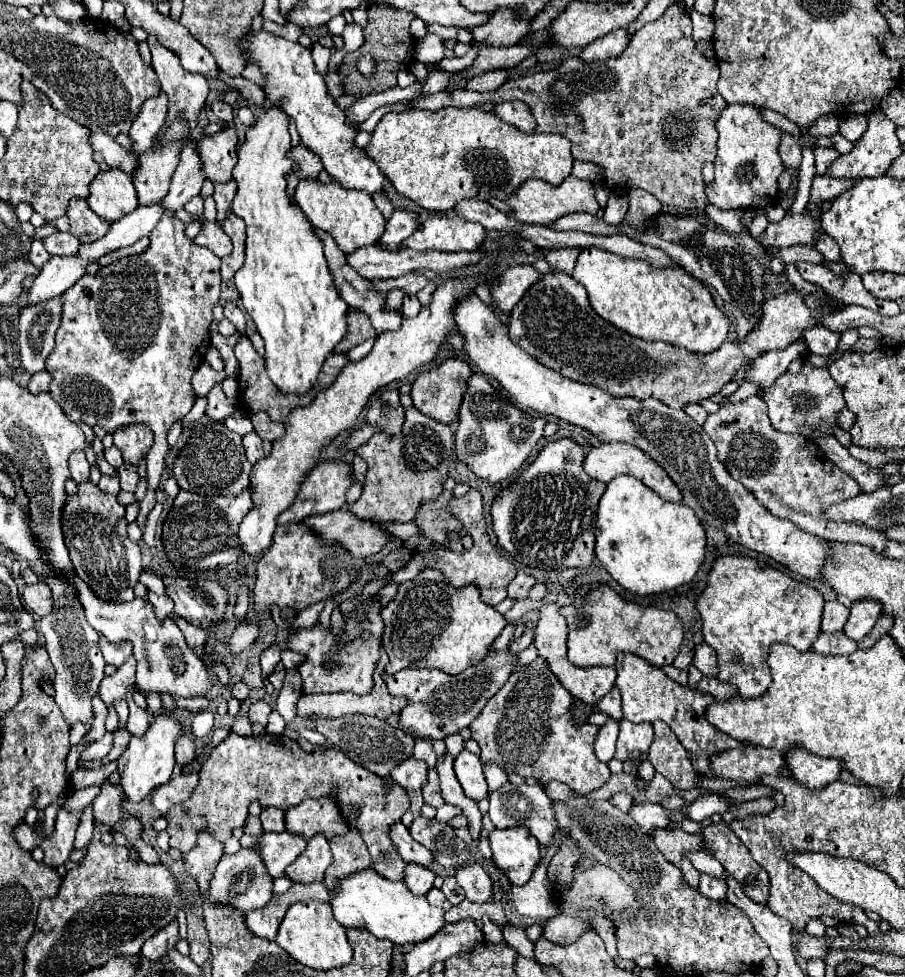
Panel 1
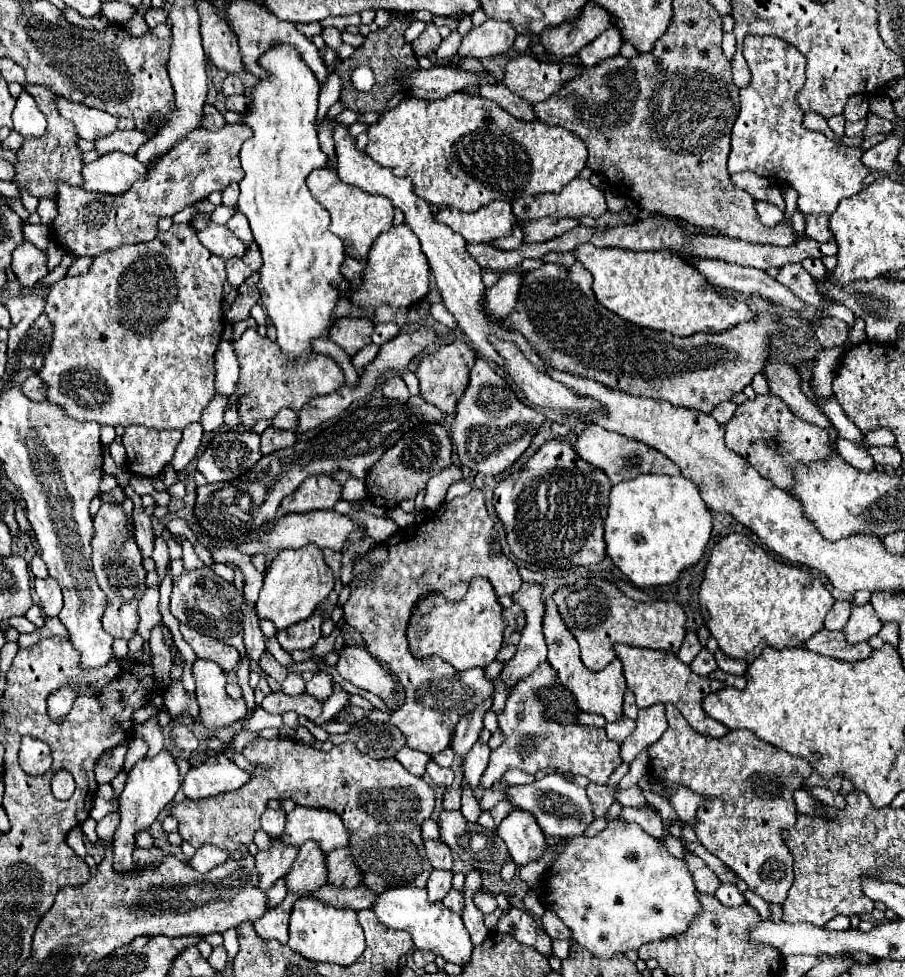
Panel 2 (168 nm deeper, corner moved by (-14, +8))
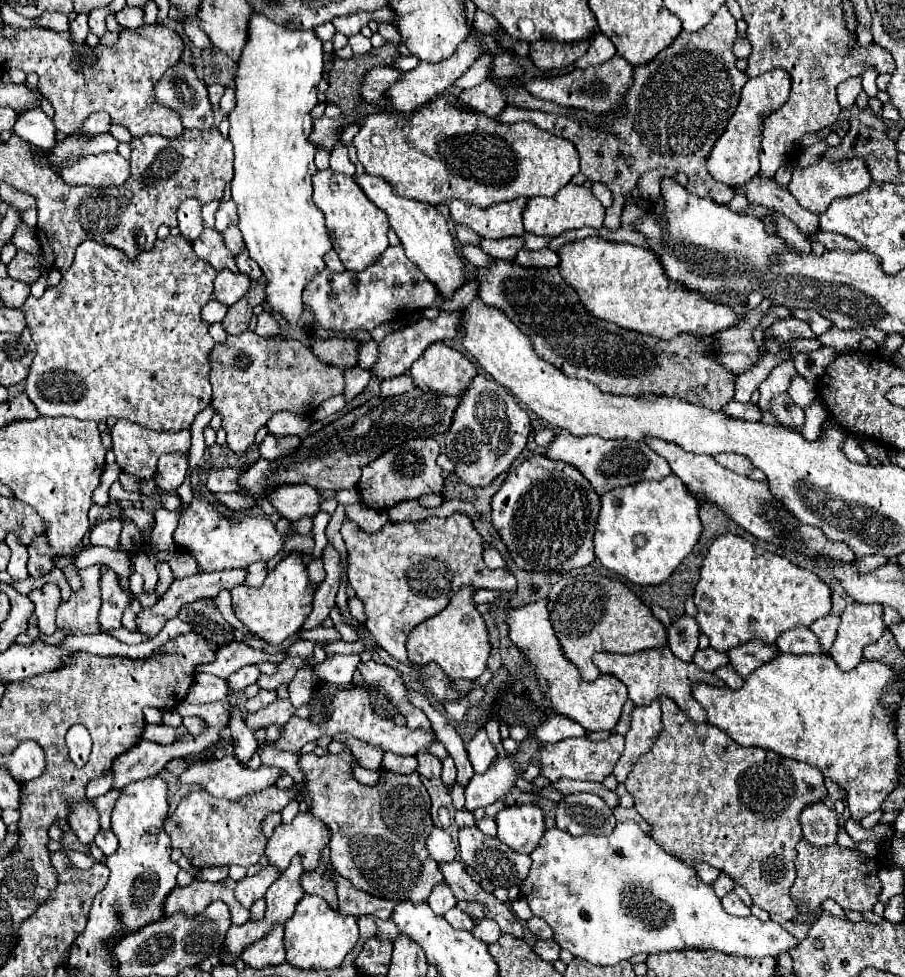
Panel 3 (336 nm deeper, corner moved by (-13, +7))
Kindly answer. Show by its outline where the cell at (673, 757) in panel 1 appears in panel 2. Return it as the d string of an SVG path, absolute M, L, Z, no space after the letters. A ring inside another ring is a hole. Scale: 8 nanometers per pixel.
M672 703L666 705L666 717L668 729L648 749L648 773L668 789L680 785L702 795L704 803L698 807L694 823L698 841L732 867L752 893L782 905L794 881L794 859L782 831L788 821L796 821L794 791L802 789L812 767L808 761L760 741L746 729L728 731L718 739L700 735Z

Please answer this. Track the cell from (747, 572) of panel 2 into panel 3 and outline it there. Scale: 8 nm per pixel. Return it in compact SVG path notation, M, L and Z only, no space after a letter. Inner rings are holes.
M721 534L709 548L701 566L701 580L695 586L693 594L697 606L697 624L701 632L709 638L711 646L721 652L729 652L735 646L747 644L751 640L759 640L763 644L777 644L781 632L791 630L795 626L809 628L815 620L827 616L831 612L831 590L829 586L813 572L805 568L797 568L787 558L765 550L757 552L757 548L741 536Z

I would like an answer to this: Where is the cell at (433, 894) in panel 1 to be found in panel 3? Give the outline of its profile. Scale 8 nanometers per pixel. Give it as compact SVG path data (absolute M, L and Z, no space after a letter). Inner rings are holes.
M457 906L445 914L445 920L453 928L459 928L459 930L473 930L473 926L475 926L475 922L465 912L461 912Z

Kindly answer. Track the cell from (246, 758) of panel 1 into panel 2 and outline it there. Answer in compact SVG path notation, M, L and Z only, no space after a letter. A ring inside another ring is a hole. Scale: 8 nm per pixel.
M254 739L246 749L244 757L250 761L256 761L260 765L266 765L262 771L252 775L250 783L240 787L232 793L222 793L218 797L210 799L184 799L176 803L170 811L170 815L178 821L178 833L184 841L188 841L194 849L210 843L226 851L238 851L240 845L250 845L254 839L254 833L260 829L260 815L264 813L270 799L292 799L296 805L314 807L314 809L328 809L334 811L346 825L350 833L350 857L362 871L362 881L368 889L374 893L384 893L386 889L398 887L398 885L414 885L414 887L426 887L426 881L432 873L432 865L424 851L424 841L420 837L420 825L422 821L430 819L434 811L434 791L432 787L412 773L408 773L396 759L370 759L368 755L360 753L350 743L334 745L332 751L324 753L320 749L308 747L300 741L290 739Z

